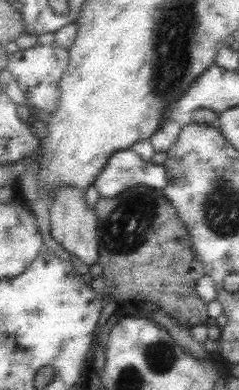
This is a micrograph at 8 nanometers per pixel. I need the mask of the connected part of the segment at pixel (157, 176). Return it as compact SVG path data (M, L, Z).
M132 148L112 153L94 181L101 197L108 199L134 186L163 190L167 183L165 167L142 159Z

